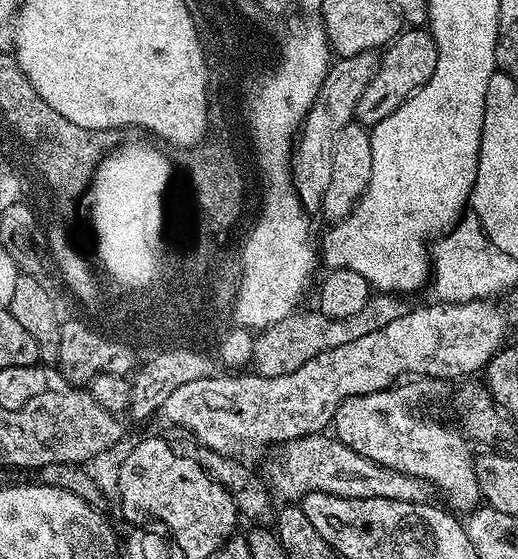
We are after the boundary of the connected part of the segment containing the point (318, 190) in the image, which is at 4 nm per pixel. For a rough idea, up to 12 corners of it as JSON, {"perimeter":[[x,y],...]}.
{"perimeter":[[339,57],[303,122],[290,162],[307,213],[320,209],[335,139],[379,66]]}

